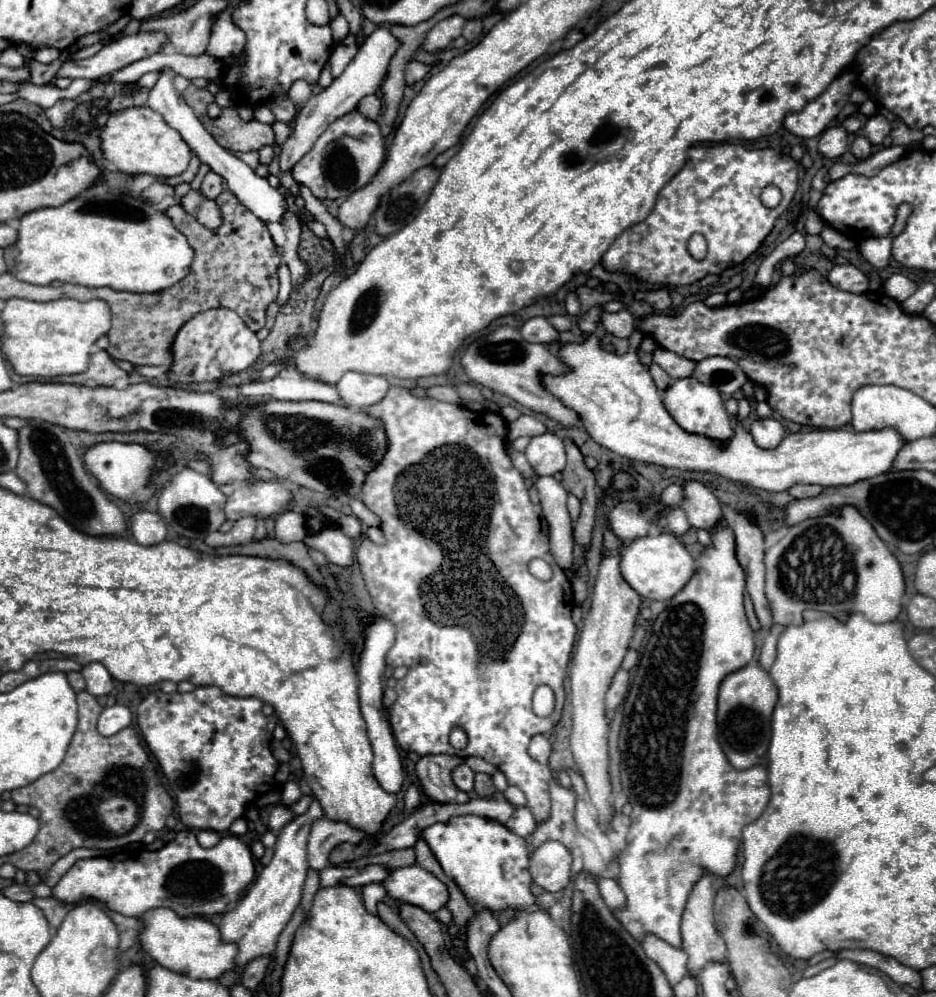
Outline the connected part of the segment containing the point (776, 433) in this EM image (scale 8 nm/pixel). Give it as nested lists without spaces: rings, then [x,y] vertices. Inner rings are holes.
[[[763,418],[753,422],[751,436],[759,448],[771,450],[771,448],[777,448],[777,444],[785,438],[785,428],[781,426],[781,422],[773,418]]]

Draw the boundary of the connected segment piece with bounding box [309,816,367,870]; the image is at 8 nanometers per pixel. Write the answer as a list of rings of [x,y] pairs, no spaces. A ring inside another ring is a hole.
[[[323,816],[323,818],[315,820],[313,826],[311,826],[311,834],[309,834],[309,866],[315,868],[315,870],[323,870],[323,868],[329,866],[329,862],[327,862],[329,852],[337,844],[341,844],[341,842],[359,844],[365,838],[367,838],[367,834],[363,830],[357,830],[347,822],[329,820],[327,816]]]

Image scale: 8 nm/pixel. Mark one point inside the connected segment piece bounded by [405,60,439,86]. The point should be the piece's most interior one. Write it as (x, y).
(415, 71)

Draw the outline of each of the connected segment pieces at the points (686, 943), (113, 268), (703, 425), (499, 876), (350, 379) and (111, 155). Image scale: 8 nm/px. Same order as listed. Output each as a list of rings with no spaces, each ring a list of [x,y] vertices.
[[[705,874],[699,878],[699,882],[693,886],[685,912],[683,912],[683,922],[681,922],[681,936],[683,936],[683,950],[689,956],[689,974],[699,974],[705,966],[705,962],[717,960],[723,962],[725,958],[725,942],[719,934],[719,930],[715,928],[715,918],[713,918],[713,898],[715,898],[715,890],[711,884],[711,874]]]
[[[95,186],[83,194],[79,194],[77,198],[69,200],[67,204],[59,206],[59,208],[41,208],[41,210],[35,210],[35,212],[29,212],[25,214],[21,220],[19,220],[19,240],[11,246],[5,248],[5,264],[7,264],[7,272],[13,274],[15,278],[23,280],[23,282],[29,282],[29,284],[37,284],[37,286],[43,286],[43,284],[51,284],[55,280],[59,282],[71,282],[71,284],[81,284],[81,286],[109,286],[113,290],[127,290],[127,292],[157,292],[157,290],[165,290],[173,284],[177,284],[181,278],[185,278],[185,274],[189,272],[189,266],[193,262],[193,250],[191,246],[187,244],[185,236],[171,224],[169,218],[165,218],[165,214],[161,210],[157,210],[155,206],[149,206],[145,202],[141,202],[139,198],[131,198],[127,194],[119,194],[119,196],[113,196],[113,194],[107,194],[105,188],[101,186]]]
[[[683,378],[663,392],[663,402],[667,412],[675,418],[675,422],[689,434],[703,434],[721,444],[727,444],[735,434],[723,398],[719,390],[713,390],[713,386],[701,386],[701,382],[693,382],[693,378]]]
[[[457,816],[445,824],[437,822],[425,828],[423,840],[429,844],[445,874],[457,882],[475,906],[489,906],[489,910],[499,912],[503,908],[525,910],[535,902],[535,896],[529,890],[531,874],[527,870],[527,844],[503,824],[481,816]]]
[[[345,372],[341,380],[335,384],[345,406],[353,410],[363,410],[375,402],[379,402],[387,394],[387,380],[383,376],[361,374],[361,372]]]
[[[149,106],[125,108],[107,118],[107,124],[101,130],[101,152],[111,164],[117,166],[123,174],[151,174],[157,178],[179,176],[187,170],[191,160],[191,150],[183,142],[181,134],[173,130],[161,114]]]

